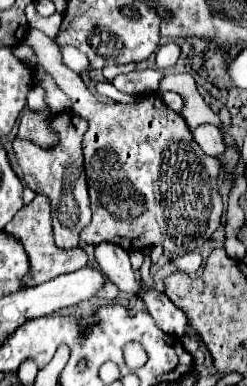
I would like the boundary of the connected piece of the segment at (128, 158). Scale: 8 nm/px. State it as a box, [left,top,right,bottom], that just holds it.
[24,29,222,255]

